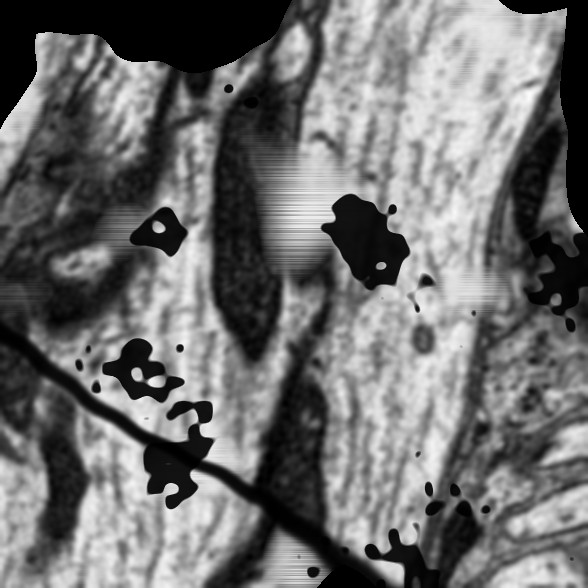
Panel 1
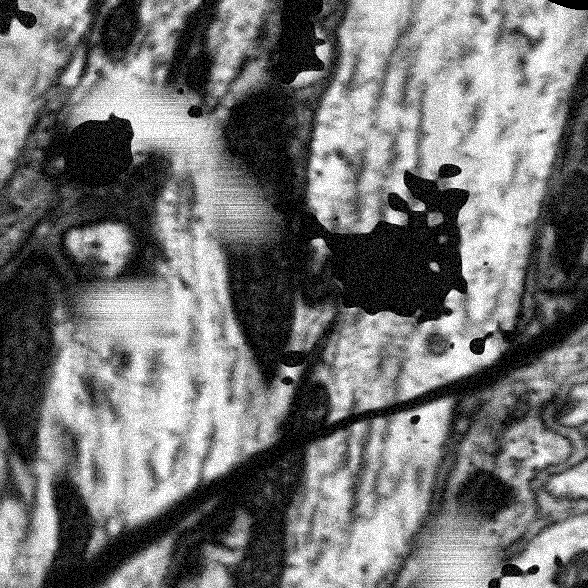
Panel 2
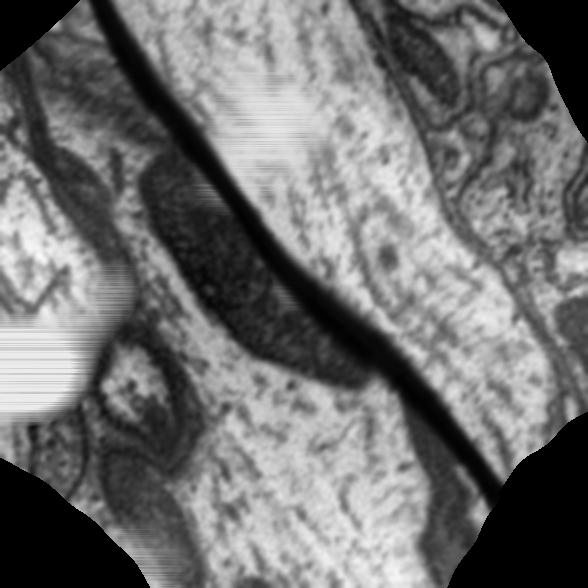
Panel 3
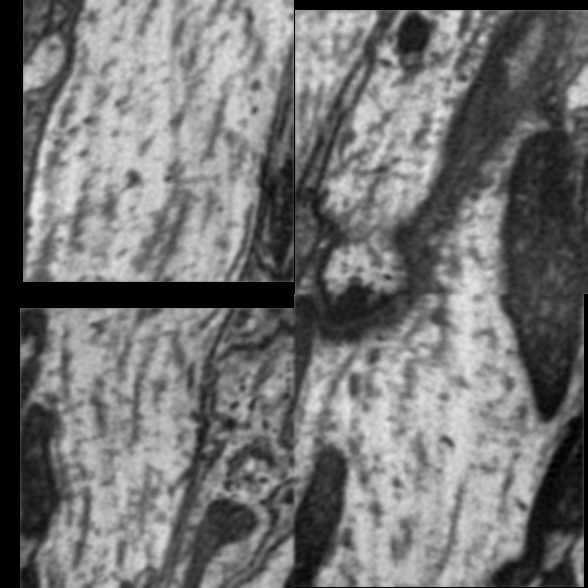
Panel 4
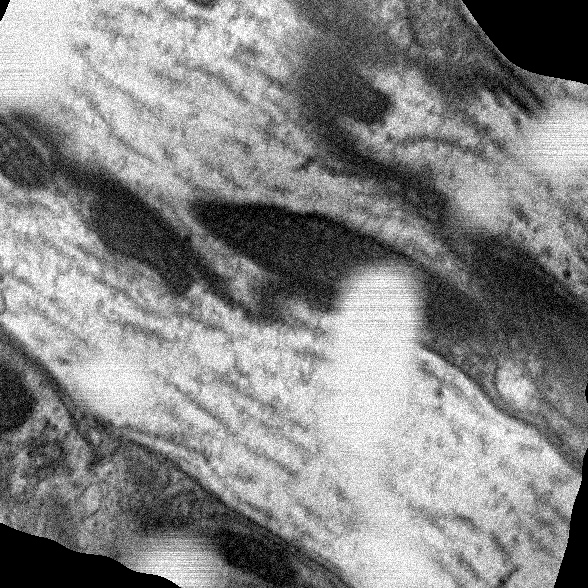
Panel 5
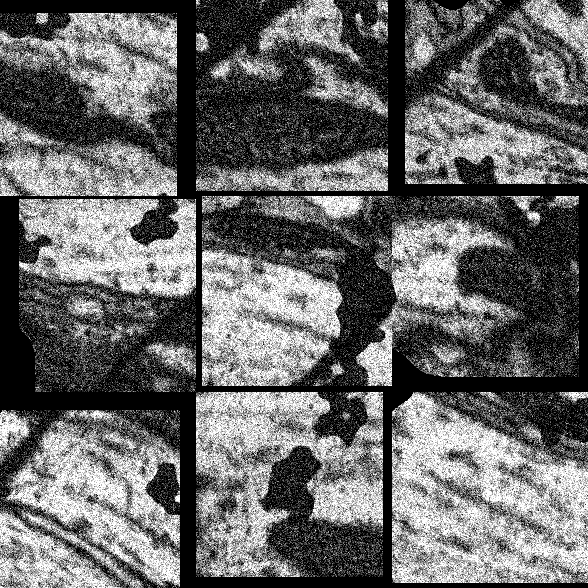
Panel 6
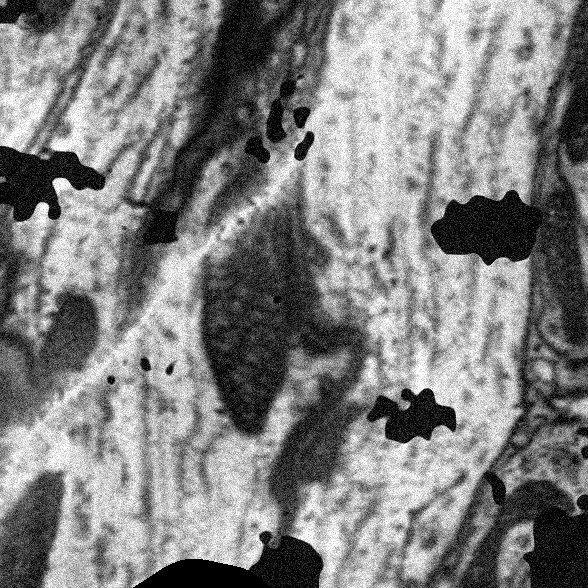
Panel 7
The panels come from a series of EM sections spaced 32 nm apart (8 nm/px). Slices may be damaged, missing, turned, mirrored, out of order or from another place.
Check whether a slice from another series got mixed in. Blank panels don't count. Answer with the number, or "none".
none

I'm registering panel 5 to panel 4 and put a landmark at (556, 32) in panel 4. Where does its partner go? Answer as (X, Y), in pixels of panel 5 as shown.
(582, 377)

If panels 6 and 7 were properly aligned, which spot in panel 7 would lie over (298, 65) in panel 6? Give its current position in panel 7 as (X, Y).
(339, 333)

